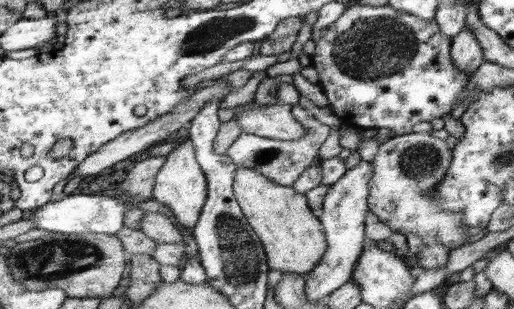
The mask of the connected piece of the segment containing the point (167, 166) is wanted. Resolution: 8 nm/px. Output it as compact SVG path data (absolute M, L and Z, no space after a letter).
M190 138L182 140L165 159L158 177L155 178L154 198L172 209L176 221L184 229L193 231L193 227L199 221L204 202L207 201L207 176L198 162L193 141Z

